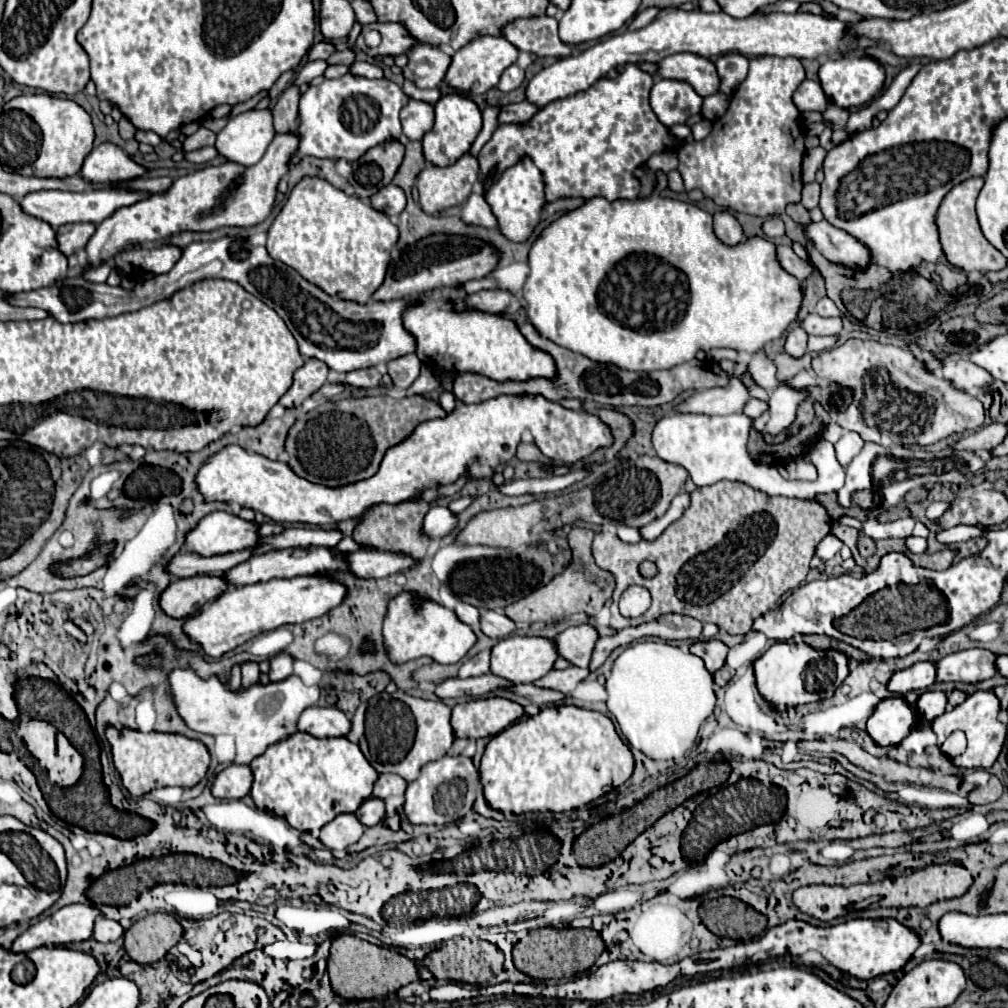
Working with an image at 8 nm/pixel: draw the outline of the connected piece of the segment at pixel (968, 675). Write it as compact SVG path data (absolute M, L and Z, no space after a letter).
M983 648L953 652L937 662L937 680L977 684L997 674L995 660L997 656Z

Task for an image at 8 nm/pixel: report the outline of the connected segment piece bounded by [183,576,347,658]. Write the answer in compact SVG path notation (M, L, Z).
M297 576L291 580L283 578L259 582L253 586L229 588L227 592L223 592L223 596L211 602L209 610L205 608L197 612L193 618L187 618L183 624L183 632L185 636L189 636L191 642L203 648L205 656L221 658L223 654L231 652L233 648L245 644L247 640L263 632L287 624L303 624L307 620L327 614L343 602L345 592L345 586L323 576Z

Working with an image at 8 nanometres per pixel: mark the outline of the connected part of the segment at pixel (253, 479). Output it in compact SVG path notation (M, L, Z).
M497 396L487 402L479 404L459 404L447 418L437 418L437 420L427 420L415 428L415 432L403 440L401 444L393 446L387 450L379 472L369 478L361 480L343 488L327 488L321 484L311 484L303 478L299 478L285 462L279 460L269 460L259 454L249 454L241 446L225 446L217 454L209 456L203 466L199 468L195 476L195 484L199 488L199 494L203 500L219 500L219 502L235 502L243 508L251 508L255 512L265 514L267 518L275 522L305 522L305 524L317 524L317 526L333 526L339 520L349 520L349 518L359 518L363 516L371 506L379 502L389 502L397 504L407 498L411 498L415 492L421 488L431 488L433 484L453 484L461 474L467 474L469 478L495 478L497 466L505 466L513 456L515 448L521 442L523 430L529 430L535 438L535 444L541 448L541 452L551 458L557 464L575 464L583 458L587 458L593 450L601 446L609 446L613 442L611 430L593 414L589 412L573 412L563 408L559 402L549 402L543 396Z

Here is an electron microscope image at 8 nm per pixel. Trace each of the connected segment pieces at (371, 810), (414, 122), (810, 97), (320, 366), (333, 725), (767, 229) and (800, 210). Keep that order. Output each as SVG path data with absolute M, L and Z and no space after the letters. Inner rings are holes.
M371 796L359 806L355 816L359 818L359 822L363 826L375 826L375 824L379 824L385 818L385 804L383 804L383 800Z
M409 100L401 110L401 126L407 140L421 140L433 128L433 106Z
M803 80L799 88L793 94L793 104L799 108L799 112L823 112L829 104L827 96L821 90L821 84L815 80Z
M309 358L297 372L295 372L295 380L293 386L281 396L281 406L285 408L293 408L293 406L301 406L301 402L305 398L309 398L313 392L317 392L325 380L327 380L327 364L323 364L321 360Z
M311 706L299 718L299 730L313 734L317 738L331 738L331 736L347 736L351 730L351 720L337 708L321 708Z
M773 216L771 220L765 220L761 228L763 228L767 238L781 238L781 236L785 236L785 226L783 226L781 218L777 218L777 216Z
M789 204L789 206L785 208L785 212L787 212L795 222L799 222L799 224L807 224L807 222L811 222L811 220L809 220L809 212L807 212L807 208L801 206L801 204Z

